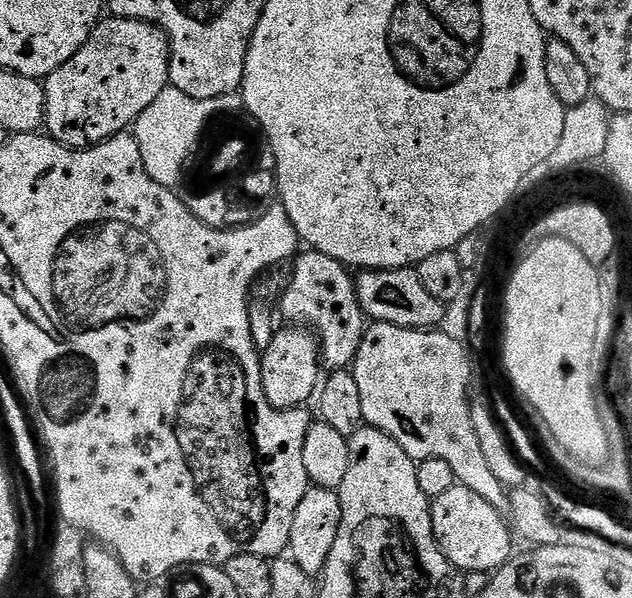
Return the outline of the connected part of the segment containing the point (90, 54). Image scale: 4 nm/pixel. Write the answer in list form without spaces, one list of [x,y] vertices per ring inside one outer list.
[[[101,19],[96,29],[90,34],[88,41],[78,50],[78,54],[74,54],[74,58],[70,58],[70,62],[58,66],[58,70],[51,72],[43,81],[44,118],[47,135],[58,141],[59,144],[65,144],[67,148],[91,148],[93,144],[101,144],[103,140],[109,140],[111,136],[117,136],[119,132],[129,131],[135,125],[136,119],[142,114],[142,110],[146,110],[146,106],[150,106],[150,102],[154,102],[154,98],[158,98],[158,94],[162,94],[162,90],[169,87],[168,53],[167,36],[164,35],[162,29],[154,27],[153,24],[148,24],[145,20]]]

